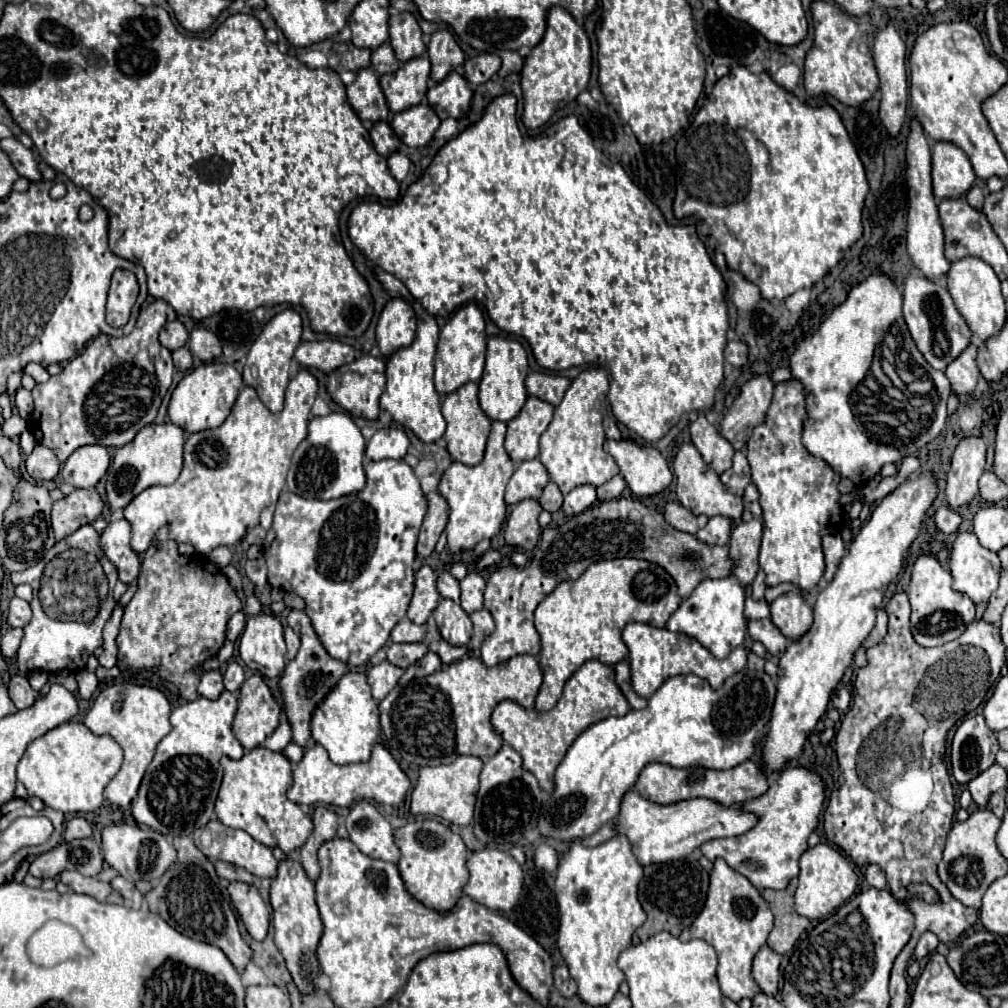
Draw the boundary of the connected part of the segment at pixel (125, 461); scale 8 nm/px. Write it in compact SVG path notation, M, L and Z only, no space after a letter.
M163 422L141 428L129 444L119 446L105 478L105 494L109 510L111 512L123 510L145 488L157 484L173 484L179 478L183 466L183 444L185 444L185 432L173 422Z

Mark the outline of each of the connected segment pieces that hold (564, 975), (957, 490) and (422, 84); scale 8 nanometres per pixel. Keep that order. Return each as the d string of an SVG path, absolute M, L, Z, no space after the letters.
M567 966L555 968L553 974L555 974L555 988L557 988L565 998L571 998L571 996L577 994L577 984L575 984L575 980L571 978Z
M969 436L959 442L947 474L945 502L949 508L967 506L977 496L977 482L985 470L985 450L987 446L981 438Z
M427 56L405 62L397 72L379 78L381 90L389 102L393 114L417 106L427 94L431 62Z

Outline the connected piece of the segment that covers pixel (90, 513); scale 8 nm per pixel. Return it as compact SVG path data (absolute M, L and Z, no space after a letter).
M75 490L69 496L57 500L53 504L51 514L51 528L55 532L57 540L67 538L67 534L73 534L79 526L91 524L97 516L101 516L103 500L99 494L91 490Z

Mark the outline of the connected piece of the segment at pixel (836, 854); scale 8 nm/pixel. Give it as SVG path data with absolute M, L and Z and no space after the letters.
M821 842L815 848L805 850L799 860L799 886L795 892L795 910L797 914L809 920L823 920L839 906L843 906L853 896L855 888L857 888L857 874L851 868L849 860L831 844Z

